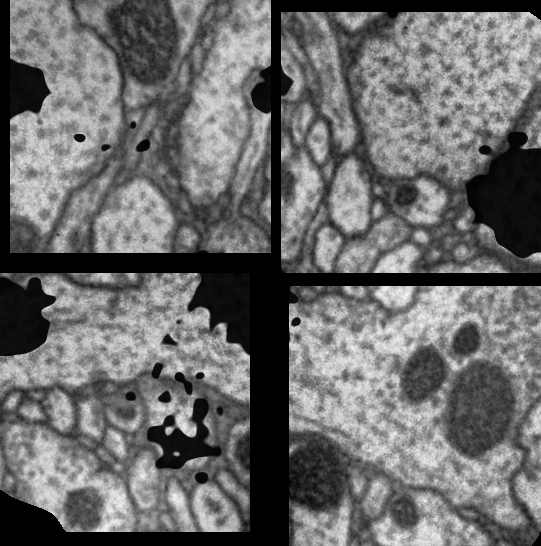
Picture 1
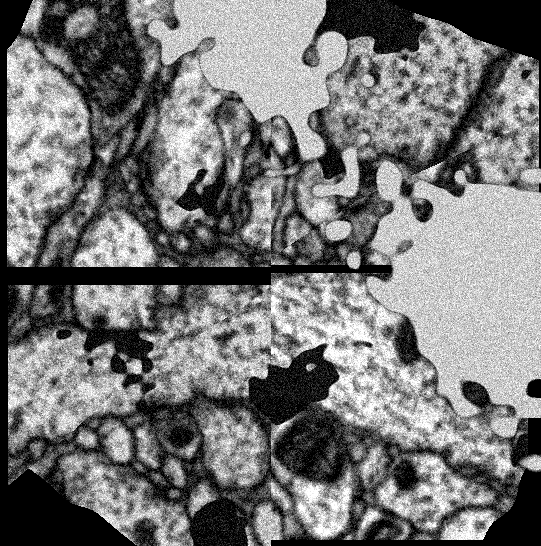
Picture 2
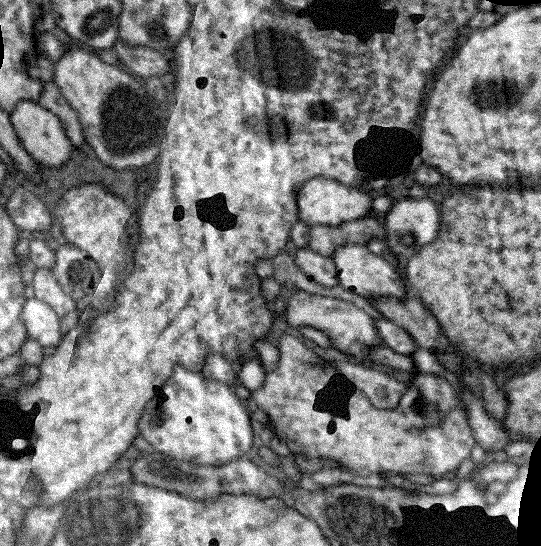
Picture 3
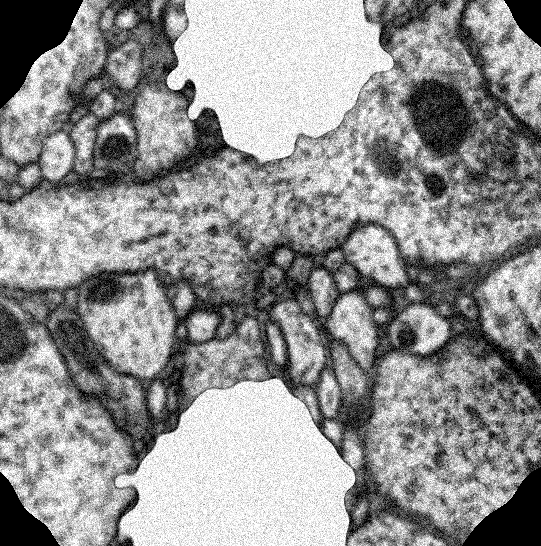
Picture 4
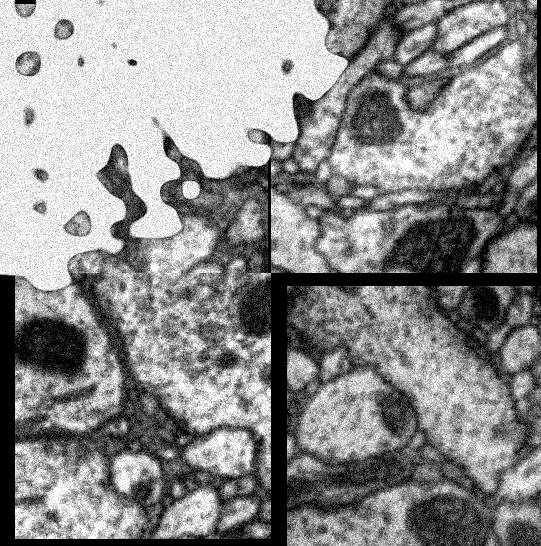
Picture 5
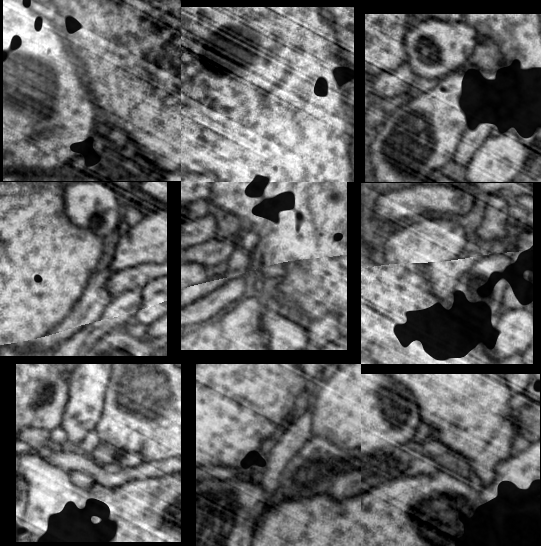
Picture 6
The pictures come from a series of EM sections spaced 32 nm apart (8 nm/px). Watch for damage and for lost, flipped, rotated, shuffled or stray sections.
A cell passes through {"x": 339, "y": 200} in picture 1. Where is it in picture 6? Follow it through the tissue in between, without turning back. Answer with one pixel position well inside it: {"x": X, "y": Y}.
{"x": 153, "y": 241}

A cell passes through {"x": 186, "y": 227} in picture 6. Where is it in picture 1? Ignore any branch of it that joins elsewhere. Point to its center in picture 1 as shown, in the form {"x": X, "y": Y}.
{"x": 326, "y": 246}

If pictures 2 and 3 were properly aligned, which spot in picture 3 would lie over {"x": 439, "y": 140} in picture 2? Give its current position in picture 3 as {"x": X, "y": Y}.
{"x": 475, "y": 199}

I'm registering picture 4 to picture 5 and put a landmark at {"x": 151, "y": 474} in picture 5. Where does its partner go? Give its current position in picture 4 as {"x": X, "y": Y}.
{"x": 411, "y": 319}

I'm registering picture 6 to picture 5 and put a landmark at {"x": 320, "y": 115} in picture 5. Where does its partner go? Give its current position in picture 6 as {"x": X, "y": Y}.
{"x": 88, "y": 381}

